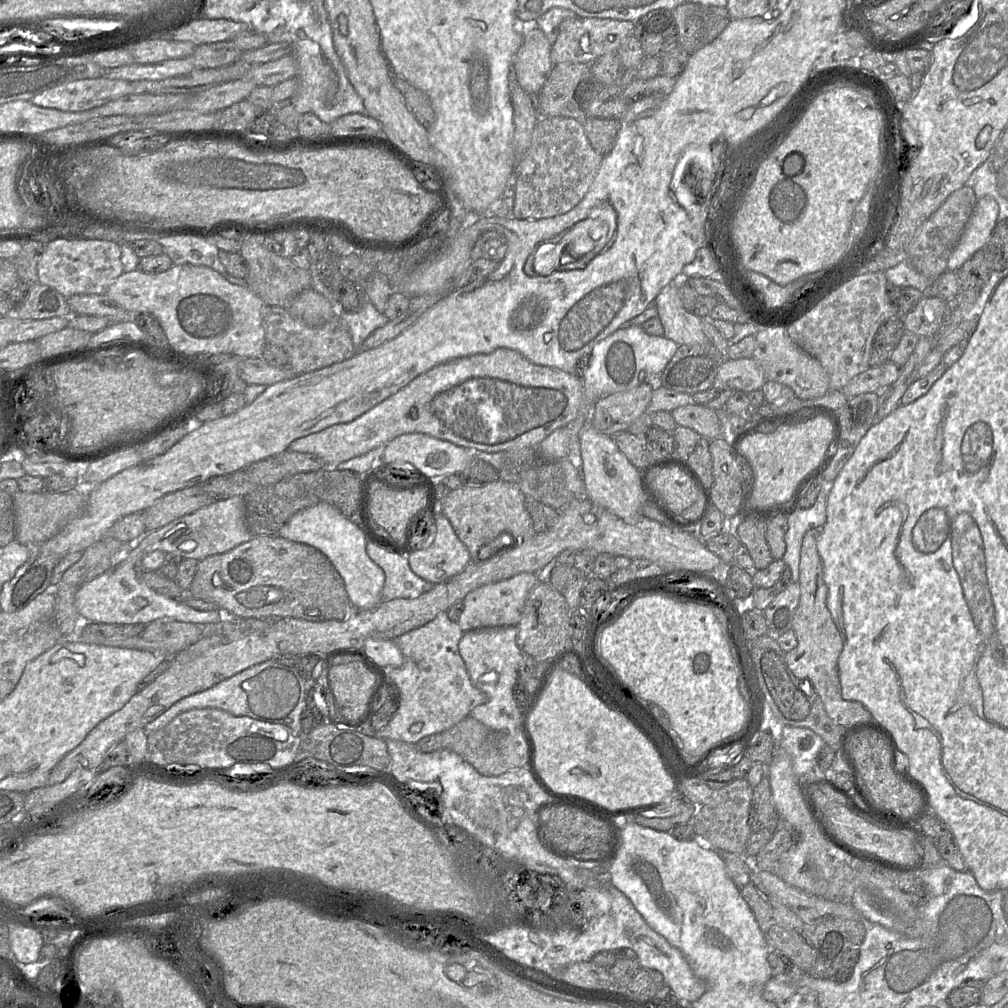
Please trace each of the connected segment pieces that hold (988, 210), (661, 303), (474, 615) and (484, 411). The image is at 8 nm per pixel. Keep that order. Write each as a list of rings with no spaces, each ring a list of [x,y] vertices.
[[[988,196],[977,200],[963,233],[947,261],[947,270],[956,272],[991,237],[996,226],[999,206]]]
[[[671,281],[654,300],[664,336],[678,345],[707,343],[702,319],[683,307],[677,288],[678,281]]]
[[[523,572],[470,591],[462,600],[463,610],[457,620],[458,625],[463,632],[485,627],[518,625],[526,598],[538,582],[537,573]]]
[[[497,348],[490,353],[468,355],[438,364],[354,420],[298,438],[288,450],[314,454],[325,462],[326,467],[337,467],[343,461],[386,445],[399,435],[414,432],[486,452],[537,448],[554,430],[567,427],[584,406],[584,386],[578,375],[534,364],[513,349]]]

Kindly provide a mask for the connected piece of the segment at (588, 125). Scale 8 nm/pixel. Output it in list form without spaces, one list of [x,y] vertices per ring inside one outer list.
[[[587,118],[584,122],[586,136],[593,149],[606,156],[614,147],[622,124],[616,119]]]

